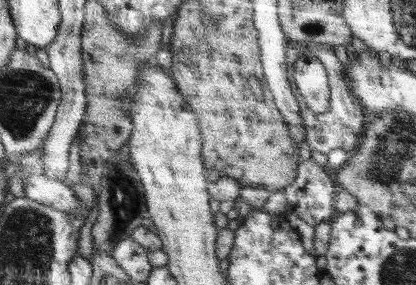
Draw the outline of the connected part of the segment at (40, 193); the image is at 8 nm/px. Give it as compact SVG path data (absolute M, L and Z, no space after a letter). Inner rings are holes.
M41 173L25 175L25 178L28 179L27 184L24 184L25 197L59 211L78 211L79 198L62 181L43 177Z

